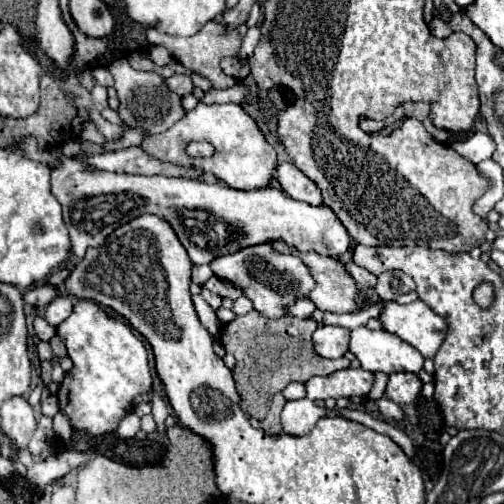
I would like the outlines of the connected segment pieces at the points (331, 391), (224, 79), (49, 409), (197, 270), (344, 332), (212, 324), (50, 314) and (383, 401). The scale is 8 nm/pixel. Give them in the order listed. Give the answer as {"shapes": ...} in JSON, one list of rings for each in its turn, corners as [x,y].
{"shapes":[[[[362,368],[338,370],[330,376],[316,376],[306,382],[306,396],[310,400],[326,400],[326,398],[364,398],[368,396],[374,384],[374,374]]],[[[210,20],[208,24],[202,26],[202,30],[190,38],[180,38],[180,36],[168,36],[168,34],[162,34],[158,30],[148,30],[146,32],[146,40],[152,44],[152,46],[164,46],[168,48],[168,52],[174,56],[176,62],[180,62],[184,68],[192,70],[194,74],[202,76],[202,78],[208,78],[212,82],[212,88],[230,88],[234,86],[238,80],[230,74],[226,74],[222,68],[220,68],[220,62],[222,58],[228,58],[228,56],[234,56],[238,58],[238,52],[240,52],[240,46],[244,42],[244,36],[240,34],[238,28],[230,28],[218,20]]],[[[52,395],[47,400],[43,401],[41,410],[45,416],[53,418],[58,412],[60,412],[57,397]]],[[[204,264],[204,266],[194,266],[190,278],[192,278],[192,282],[196,282],[196,284],[204,284],[208,278],[212,278],[212,270],[210,270],[208,264]]],[[[320,324],[312,334],[314,350],[322,358],[340,358],[348,350],[348,334],[350,334],[348,328]]],[[[200,294],[192,296],[192,302],[194,302],[194,308],[196,308],[200,324],[210,332],[210,336],[214,340],[218,340],[218,318],[216,318],[216,312],[210,308],[210,304],[206,300],[202,300]]],[[[60,296],[48,304],[44,318],[52,328],[58,328],[70,314],[72,314],[72,300]]],[[[382,397],[380,400],[373,400],[373,402],[387,421],[400,422],[403,419],[404,414],[401,408],[386,397]]]]}

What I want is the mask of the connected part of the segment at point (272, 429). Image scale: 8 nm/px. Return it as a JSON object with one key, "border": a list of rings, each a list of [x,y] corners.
{"border":[[[280,394],[280,406],[271,406],[266,418],[264,418],[262,422],[254,422],[254,426],[262,428],[264,432],[276,434],[276,432],[280,430],[280,414],[284,404],[286,404],[286,400],[284,400],[284,396]]]}

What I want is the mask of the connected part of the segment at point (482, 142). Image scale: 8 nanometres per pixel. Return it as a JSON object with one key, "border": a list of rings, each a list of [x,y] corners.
{"border":[[[474,132],[472,136],[468,136],[466,140],[462,142],[454,142],[450,144],[460,156],[468,158],[470,162],[478,164],[482,160],[488,160],[492,158],[494,154],[494,140],[486,134],[486,132]]]}

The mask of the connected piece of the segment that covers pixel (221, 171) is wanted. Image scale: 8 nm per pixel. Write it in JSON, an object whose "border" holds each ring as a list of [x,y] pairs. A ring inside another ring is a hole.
{"border":[[[198,104],[166,132],[146,136],[140,146],[142,150],[146,150],[146,154],[158,158],[160,162],[210,170],[210,174],[214,174],[218,182],[234,190],[256,190],[268,186],[276,168],[276,150],[264,140],[256,122],[242,110],[240,104]],[[192,140],[208,140],[216,148],[216,154],[212,158],[190,158],[184,148]]]}

